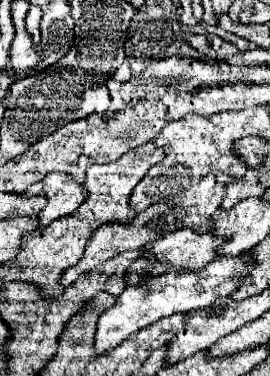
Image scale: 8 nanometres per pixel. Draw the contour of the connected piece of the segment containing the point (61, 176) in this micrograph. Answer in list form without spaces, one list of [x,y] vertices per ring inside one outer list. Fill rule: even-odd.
[[[50,173],[40,183],[30,185],[24,193],[28,197],[44,195],[48,201],[46,207],[38,213],[38,229],[48,227],[60,217],[72,215],[86,197],[84,187],[66,173]]]

